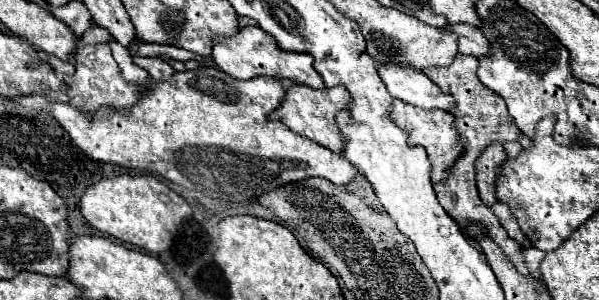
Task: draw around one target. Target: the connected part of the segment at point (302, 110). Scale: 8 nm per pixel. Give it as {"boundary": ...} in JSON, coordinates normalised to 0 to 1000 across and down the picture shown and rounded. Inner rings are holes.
{"boundary":[[[496,280],[489,293],[479,300],[476,333],[469,340],[469,353],[449,380],[449,400],[466,400],[472,407],[482,433],[513,453],[516,467],[549,493],[553,507],[573,507],[576,493],[576,460],[569,453],[569,433],[563,427],[559,387],[563,373],[583,360],[583,307],[576,287],[556,287],[556,293],[539,293],[539,300],[523,300],[516,287]]]}

